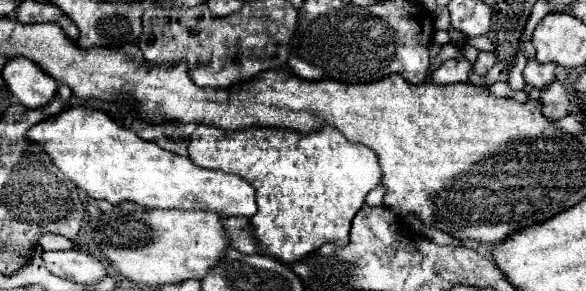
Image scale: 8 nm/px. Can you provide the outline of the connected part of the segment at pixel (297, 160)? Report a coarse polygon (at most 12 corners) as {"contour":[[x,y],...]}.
{"contour":[[198,124],[196,166],[254,186],[260,254],[346,246],[382,180],[332,126]]}

